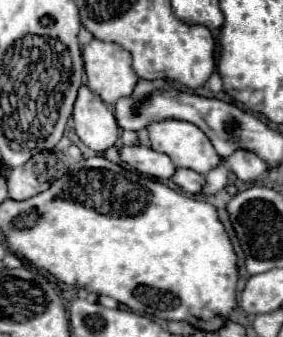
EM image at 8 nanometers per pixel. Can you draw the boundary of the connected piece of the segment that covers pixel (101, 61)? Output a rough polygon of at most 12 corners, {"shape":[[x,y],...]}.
{"shape":[[91,40],[83,48],[87,86],[115,104],[137,84],[131,54]]}

